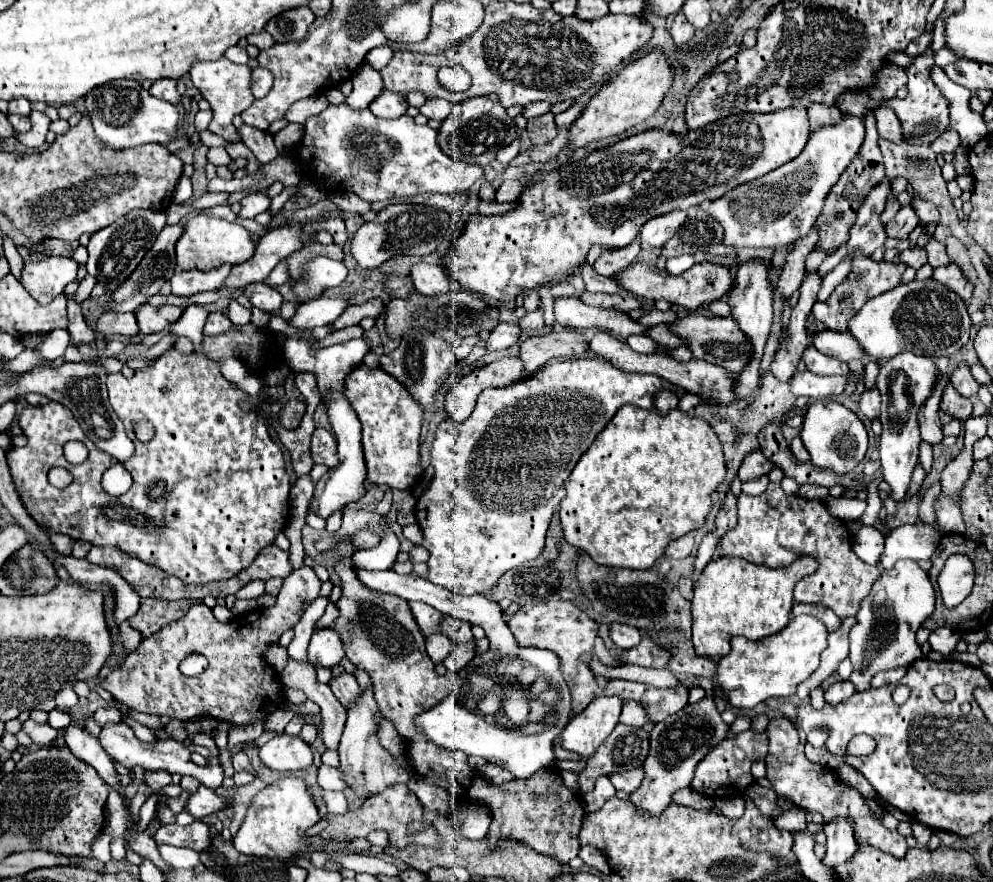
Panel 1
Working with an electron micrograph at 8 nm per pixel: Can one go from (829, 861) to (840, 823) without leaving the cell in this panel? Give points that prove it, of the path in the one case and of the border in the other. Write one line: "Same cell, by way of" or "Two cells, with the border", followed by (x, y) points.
Same cell, by way of (836, 844)

